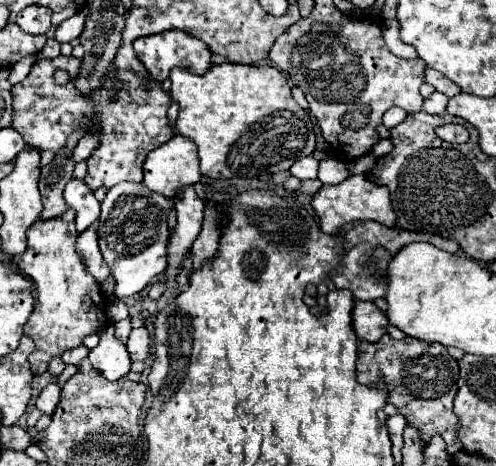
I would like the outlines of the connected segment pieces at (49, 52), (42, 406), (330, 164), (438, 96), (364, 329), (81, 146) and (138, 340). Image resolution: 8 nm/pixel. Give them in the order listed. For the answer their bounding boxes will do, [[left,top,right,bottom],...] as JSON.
[[36,39,60,63],[36,383,60,415],[318,157,348,183],[422,93,448,115],[354,301,388,341],[72,135,98,163],[126,327,151,361]]

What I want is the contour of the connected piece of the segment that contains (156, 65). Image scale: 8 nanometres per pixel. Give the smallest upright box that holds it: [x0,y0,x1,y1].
[134,31,212,81]

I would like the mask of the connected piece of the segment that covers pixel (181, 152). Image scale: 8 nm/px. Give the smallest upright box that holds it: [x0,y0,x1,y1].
[144,135,200,199]

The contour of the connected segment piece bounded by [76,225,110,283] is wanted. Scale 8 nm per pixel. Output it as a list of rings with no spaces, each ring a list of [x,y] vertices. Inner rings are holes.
[[[92,225],[90,229],[86,229],[78,241],[76,241],[76,253],[80,255],[82,263],[86,265],[86,271],[98,281],[98,283],[104,283],[110,275],[110,269],[108,265],[104,263],[102,255],[100,255],[100,249],[98,249],[98,235],[96,235],[96,227]]]

